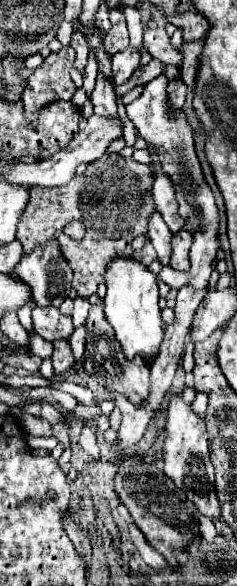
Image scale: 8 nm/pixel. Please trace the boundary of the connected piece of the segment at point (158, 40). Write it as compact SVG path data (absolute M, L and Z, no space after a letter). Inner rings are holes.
M152 27L144 31L144 47L148 49L148 53L156 59L160 59L162 63L170 63L170 65L180 65L182 57L178 51L172 49L170 45L170 37L166 35L164 27Z

